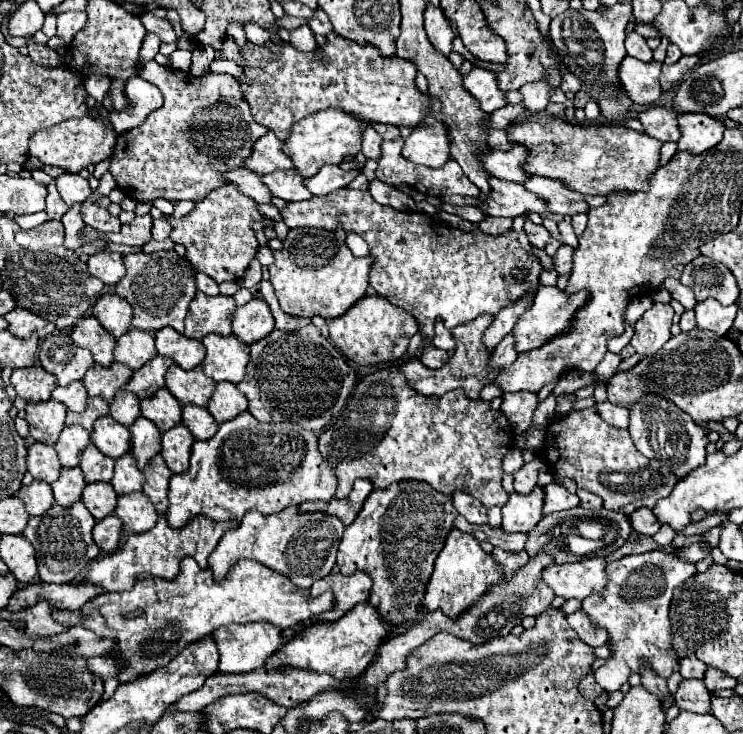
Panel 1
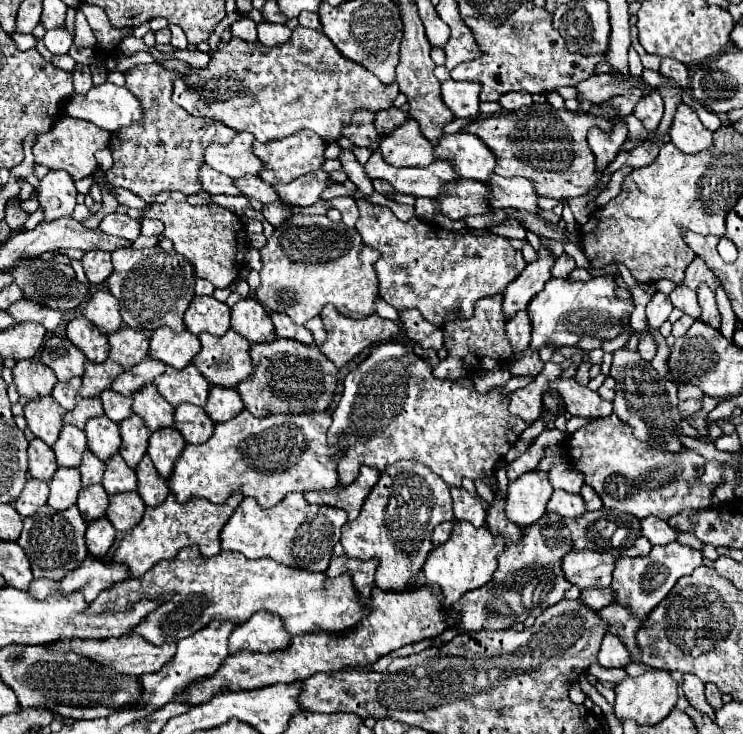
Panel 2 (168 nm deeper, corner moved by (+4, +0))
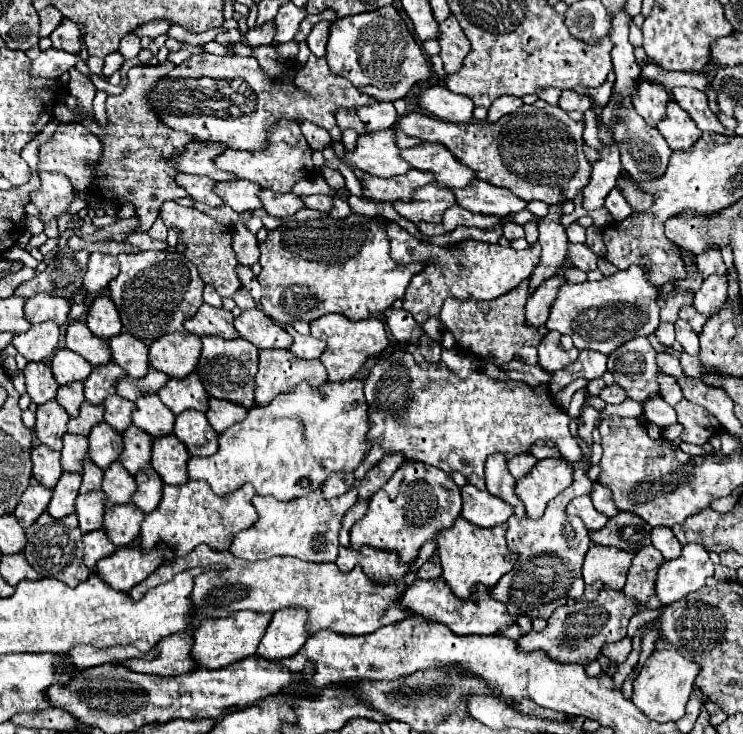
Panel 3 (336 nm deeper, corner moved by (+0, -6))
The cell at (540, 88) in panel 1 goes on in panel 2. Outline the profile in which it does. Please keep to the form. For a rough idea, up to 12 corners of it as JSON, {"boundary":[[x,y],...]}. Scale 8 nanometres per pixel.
{"boundary":[[507,93],[499,99],[503,109],[515,109],[533,105],[529,93]]}

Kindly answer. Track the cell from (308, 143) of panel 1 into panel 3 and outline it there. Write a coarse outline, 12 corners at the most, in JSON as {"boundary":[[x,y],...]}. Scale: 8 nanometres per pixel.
{"boundary":[[279,119],[263,151],[227,149],[215,167],[289,193],[311,177],[299,123]]}

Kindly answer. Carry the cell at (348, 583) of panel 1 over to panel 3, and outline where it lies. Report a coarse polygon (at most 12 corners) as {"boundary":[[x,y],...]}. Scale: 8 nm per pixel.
{"boundary":[[339,547],[337,565],[361,565],[371,579],[403,577],[413,561],[399,563],[395,551]]}

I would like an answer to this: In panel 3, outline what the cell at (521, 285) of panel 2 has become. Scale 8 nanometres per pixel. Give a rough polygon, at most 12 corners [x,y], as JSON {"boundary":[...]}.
{"boundary":[[551,205],[539,221],[541,261],[531,291],[553,277],[567,255],[563,205]]}

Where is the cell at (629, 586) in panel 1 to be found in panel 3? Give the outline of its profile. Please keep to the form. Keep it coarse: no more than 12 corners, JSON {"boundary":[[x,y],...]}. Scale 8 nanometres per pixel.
{"boundary":[[687,543],[665,561],[657,597],[675,603],[713,575],[709,551]]}

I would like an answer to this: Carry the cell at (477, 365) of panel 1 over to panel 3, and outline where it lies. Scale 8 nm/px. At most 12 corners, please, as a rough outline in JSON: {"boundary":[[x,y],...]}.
{"boundary":[[529,279],[479,303],[447,299],[439,319],[457,347],[495,355],[539,347],[523,319]]}

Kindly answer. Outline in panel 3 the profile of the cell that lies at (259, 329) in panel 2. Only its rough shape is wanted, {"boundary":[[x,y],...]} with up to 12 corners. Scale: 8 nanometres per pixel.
{"boundary":[[257,307],[237,317],[257,349],[289,349],[293,337]]}

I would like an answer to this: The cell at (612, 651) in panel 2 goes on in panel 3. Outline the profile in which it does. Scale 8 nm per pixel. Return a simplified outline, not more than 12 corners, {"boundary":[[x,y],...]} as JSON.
{"boundary":[[645,609],[629,621],[629,639],[635,631],[659,617],[659,609]]}

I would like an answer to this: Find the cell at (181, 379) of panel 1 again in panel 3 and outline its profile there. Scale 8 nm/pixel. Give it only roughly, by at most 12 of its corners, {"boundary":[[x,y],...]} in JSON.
{"boundary":[[199,375],[169,379],[157,395],[175,415],[205,413],[209,395]]}

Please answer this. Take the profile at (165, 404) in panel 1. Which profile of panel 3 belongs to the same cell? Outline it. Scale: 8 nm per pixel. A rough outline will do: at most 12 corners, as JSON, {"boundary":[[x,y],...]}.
{"boundary":[[157,395],[137,399],[133,425],[151,437],[173,433],[175,415]]}

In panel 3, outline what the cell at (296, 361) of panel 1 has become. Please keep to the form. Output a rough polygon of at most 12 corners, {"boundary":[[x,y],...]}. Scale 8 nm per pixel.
{"boundary":[[261,351],[255,403],[307,381],[327,383],[321,361],[291,351]]}

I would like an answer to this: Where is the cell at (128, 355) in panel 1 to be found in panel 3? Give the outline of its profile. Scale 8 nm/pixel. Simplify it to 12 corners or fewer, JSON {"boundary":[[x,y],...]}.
{"boundary":[[129,333],[109,339],[113,361],[129,377],[147,375],[147,345]]}

